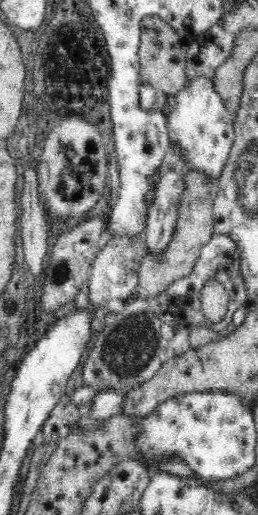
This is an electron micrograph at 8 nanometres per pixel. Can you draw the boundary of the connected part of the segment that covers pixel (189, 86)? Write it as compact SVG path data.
M203 76L188 79L184 88L174 94L170 105L169 143L173 142L181 150L188 169L201 170L207 178L219 178L233 145L234 118L235 115L226 109L223 98L215 91L212 79L204 79Z

